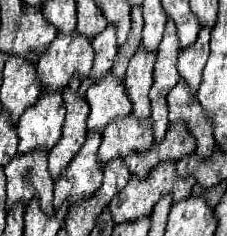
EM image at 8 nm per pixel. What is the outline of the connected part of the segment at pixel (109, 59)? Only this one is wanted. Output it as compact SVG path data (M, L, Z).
M108 25L100 35L96 35L92 45L94 45L94 51L96 51L96 59L94 59L92 71L88 75L90 85L94 85L96 79L100 79L104 73L108 73L112 63L114 63L114 57L116 57L116 51L118 51L116 29L112 25Z

